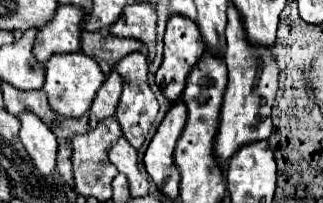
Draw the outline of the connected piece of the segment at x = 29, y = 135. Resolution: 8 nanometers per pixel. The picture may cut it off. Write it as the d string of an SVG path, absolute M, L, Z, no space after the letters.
M28 111L20 113L18 119L22 121L22 127L20 127L22 145L30 155L30 159L34 161L34 167L44 177L52 175L56 167L56 147L58 147L54 133L34 113L28 113Z

